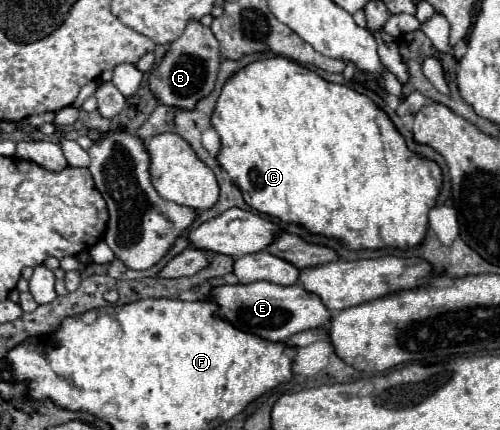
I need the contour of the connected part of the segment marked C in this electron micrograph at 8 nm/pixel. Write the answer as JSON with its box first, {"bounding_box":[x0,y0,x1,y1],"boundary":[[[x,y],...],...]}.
{"bounding_box":[211,56,441,248],"boundary":[[[285,56],[257,60],[221,88],[211,124],[221,138],[217,162],[237,182],[245,202],[273,218],[305,226],[313,234],[341,240],[347,248],[411,248],[427,230],[427,212],[441,188],[441,168],[411,152],[391,118],[365,94],[323,80],[315,70]]]}

